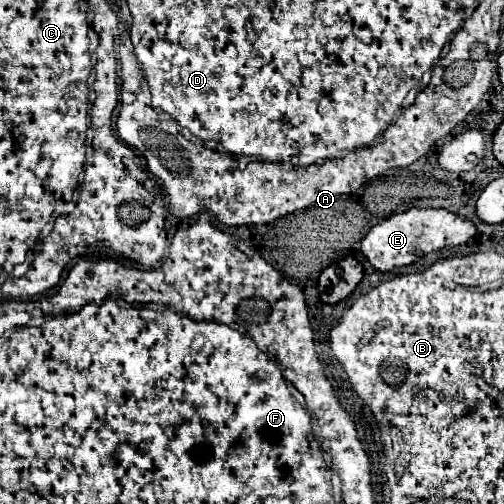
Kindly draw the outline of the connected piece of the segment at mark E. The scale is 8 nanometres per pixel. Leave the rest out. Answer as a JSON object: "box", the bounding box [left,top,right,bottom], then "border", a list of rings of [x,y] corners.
{"box":[362,208,476,272],"border":[[[410,208],[400,214],[392,214],[390,218],[376,224],[362,240],[362,254],[366,260],[380,272],[388,272],[396,266],[408,266],[424,254],[442,250],[446,246],[458,246],[468,242],[476,234],[476,226],[470,220],[464,220],[448,210],[434,208]]]}

